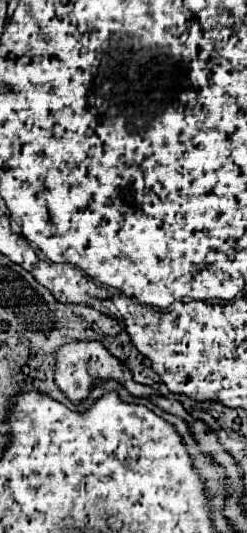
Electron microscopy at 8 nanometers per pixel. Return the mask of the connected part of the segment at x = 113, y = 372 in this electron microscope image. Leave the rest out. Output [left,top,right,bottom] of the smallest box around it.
[54,341,166,405]

